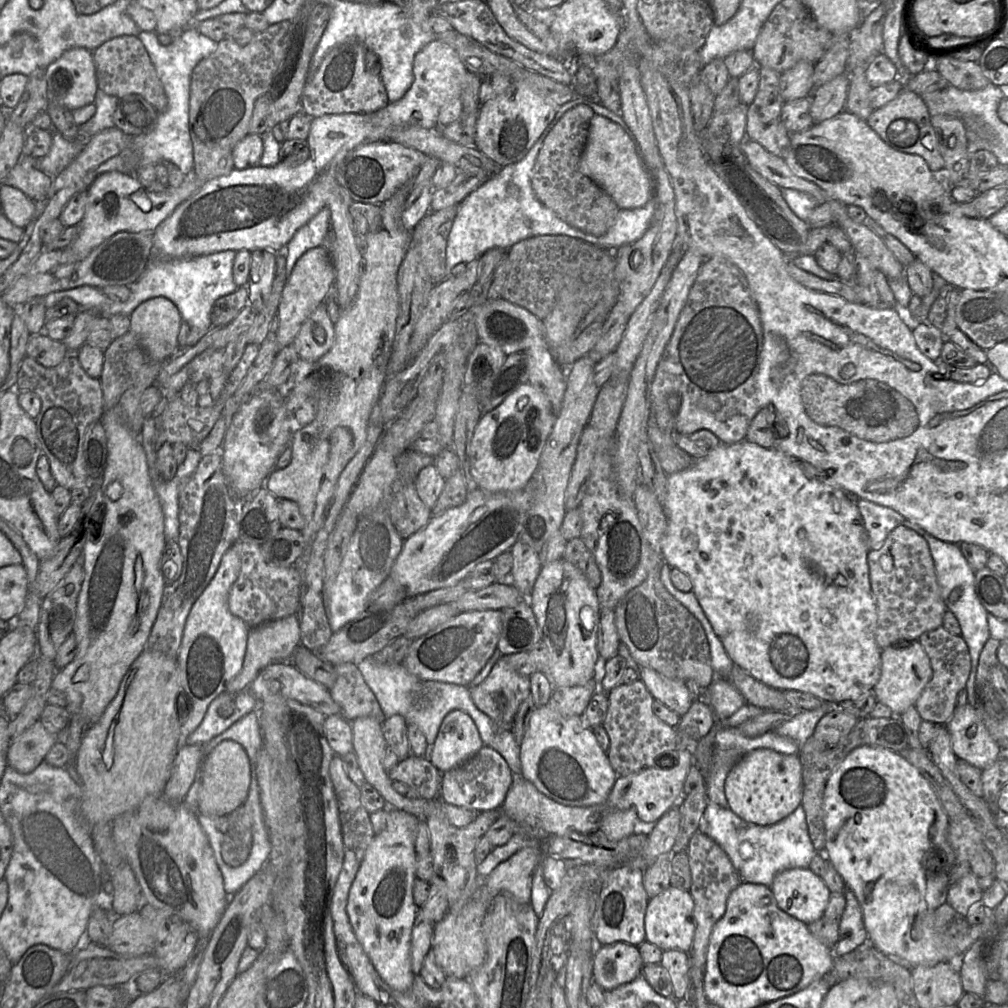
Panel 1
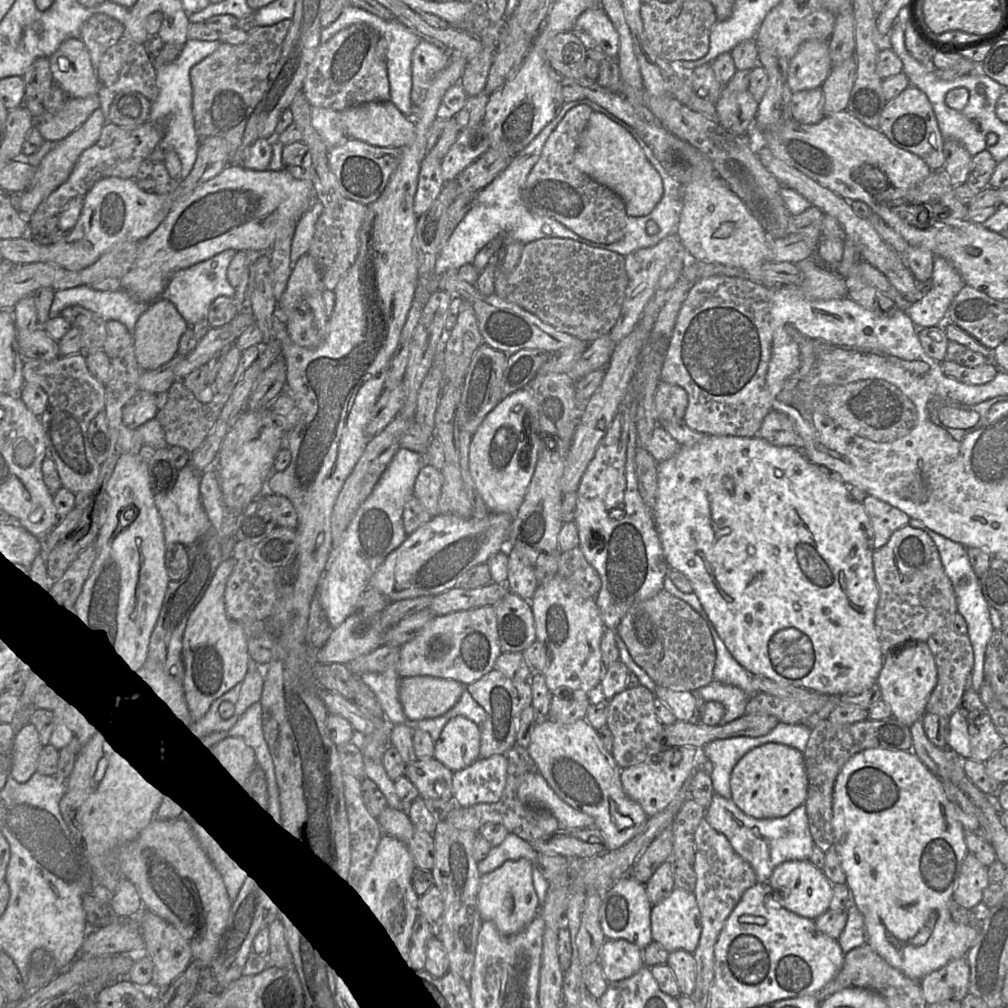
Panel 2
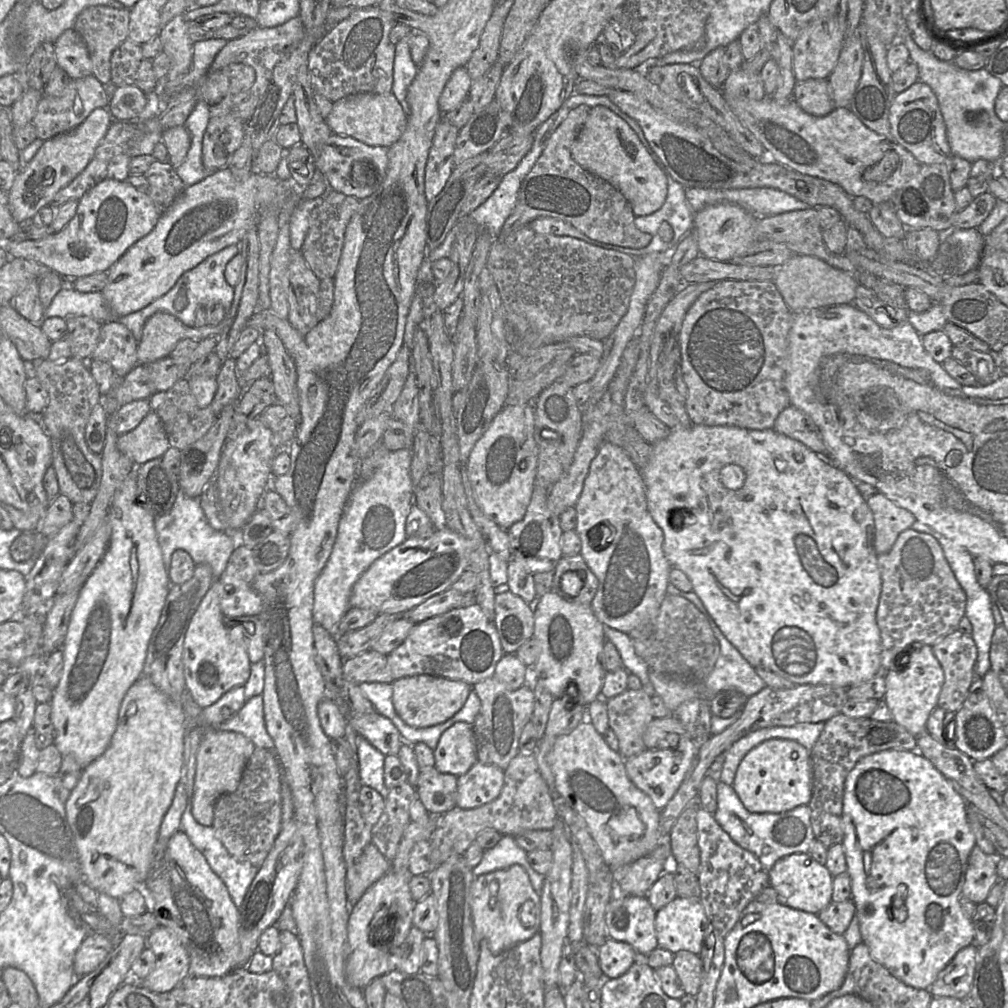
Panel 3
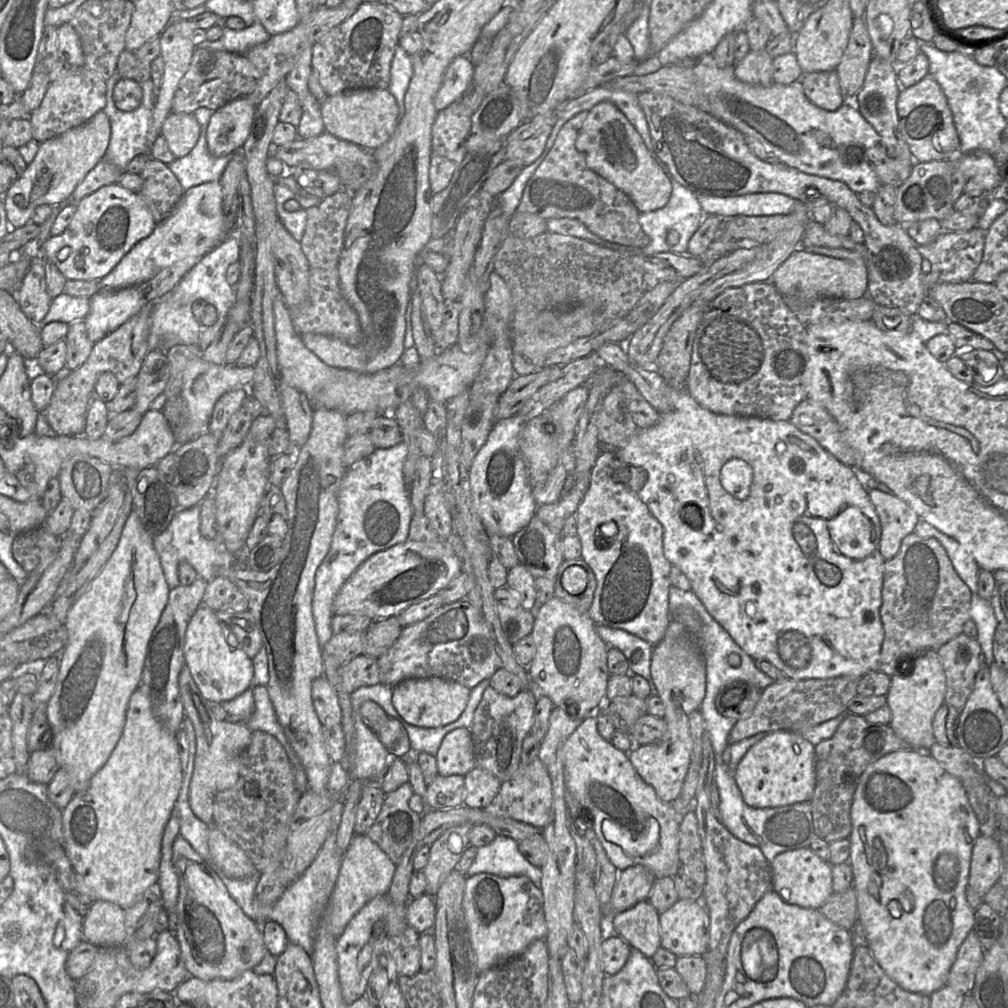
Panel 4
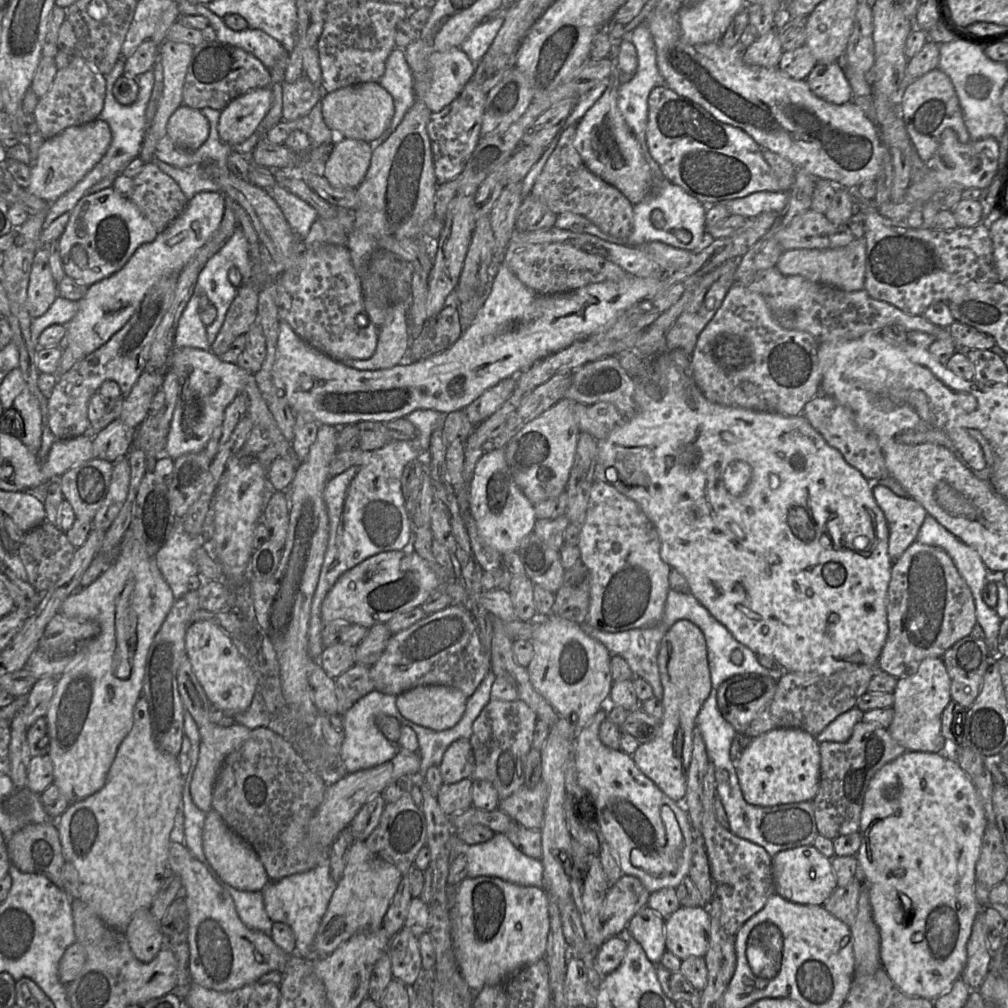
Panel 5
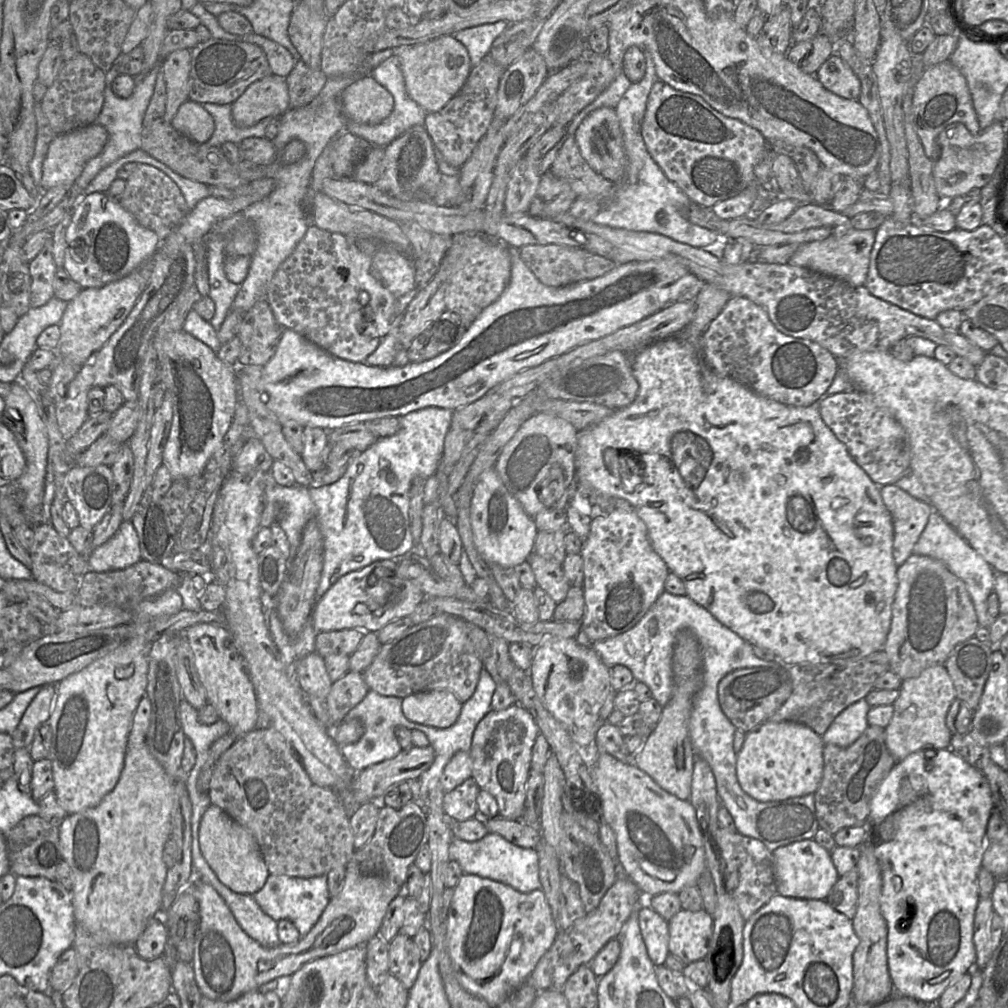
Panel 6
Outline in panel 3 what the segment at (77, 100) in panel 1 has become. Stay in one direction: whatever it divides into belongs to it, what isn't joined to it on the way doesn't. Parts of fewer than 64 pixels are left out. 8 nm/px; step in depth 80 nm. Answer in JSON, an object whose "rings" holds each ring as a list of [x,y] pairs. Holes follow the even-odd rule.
{"rings":[[[74,28],[64,31],[54,43],[57,66],[63,69],[70,79],[83,78],[92,74],[92,63],[87,46]]]}

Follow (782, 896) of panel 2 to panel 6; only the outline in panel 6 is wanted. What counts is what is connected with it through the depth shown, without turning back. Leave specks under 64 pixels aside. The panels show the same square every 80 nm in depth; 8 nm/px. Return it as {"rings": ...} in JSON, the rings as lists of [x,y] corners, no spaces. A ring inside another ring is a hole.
{"rings":[[[813,838],[778,847],[773,851],[772,858],[776,891],[785,897],[825,900],[839,878],[831,852]]]}

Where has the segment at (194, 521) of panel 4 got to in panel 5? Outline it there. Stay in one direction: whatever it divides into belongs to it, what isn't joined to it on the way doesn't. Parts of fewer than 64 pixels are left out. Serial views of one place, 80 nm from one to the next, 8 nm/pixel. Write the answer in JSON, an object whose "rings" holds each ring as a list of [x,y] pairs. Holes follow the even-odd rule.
{"rings":[[[177,520],[166,543],[154,556],[157,566],[176,599],[190,591],[189,578],[199,574],[193,561],[193,554],[202,546],[202,539],[188,534],[182,520]]]}

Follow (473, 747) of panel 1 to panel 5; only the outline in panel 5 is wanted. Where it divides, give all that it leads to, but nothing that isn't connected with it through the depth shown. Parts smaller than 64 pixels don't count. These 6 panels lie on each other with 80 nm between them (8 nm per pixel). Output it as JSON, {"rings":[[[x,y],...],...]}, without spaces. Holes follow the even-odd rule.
{"rings":[[[458,739],[445,751],[439,766],[443,784],[454,784],[471,778],[474,771],[474,755],[470,739]]]}

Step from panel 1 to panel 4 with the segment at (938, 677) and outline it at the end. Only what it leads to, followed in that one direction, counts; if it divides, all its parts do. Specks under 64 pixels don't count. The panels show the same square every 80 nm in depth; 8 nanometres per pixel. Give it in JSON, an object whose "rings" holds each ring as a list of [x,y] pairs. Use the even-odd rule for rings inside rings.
{"rings":[[[961,633],[943,644],[937,653],[941,659],[946,675],[946,692],[944,704],[962,710],[969,695],[972,693],[975,678],[983,664],[982,649],[979,642]]]}

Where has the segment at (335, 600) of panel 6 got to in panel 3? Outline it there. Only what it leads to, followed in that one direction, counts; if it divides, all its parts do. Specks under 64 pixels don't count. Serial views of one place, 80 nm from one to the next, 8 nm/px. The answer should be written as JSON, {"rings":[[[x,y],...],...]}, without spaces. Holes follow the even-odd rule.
{"rings":[[[447,526],[425,538],[408,537],[377,558],[358,578],[349,597],[350,607],[380,613],[404,614],[431,596],[450,588],[469,567],[468,542]]]}

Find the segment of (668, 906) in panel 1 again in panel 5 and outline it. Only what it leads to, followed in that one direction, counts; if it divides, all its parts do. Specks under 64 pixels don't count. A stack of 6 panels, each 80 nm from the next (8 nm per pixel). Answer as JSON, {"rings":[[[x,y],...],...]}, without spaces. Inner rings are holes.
{"rings":[[[707,905],[680,906],[665,919],[665,946],[680,960],[704,957],[710,937],[710,914]]]}

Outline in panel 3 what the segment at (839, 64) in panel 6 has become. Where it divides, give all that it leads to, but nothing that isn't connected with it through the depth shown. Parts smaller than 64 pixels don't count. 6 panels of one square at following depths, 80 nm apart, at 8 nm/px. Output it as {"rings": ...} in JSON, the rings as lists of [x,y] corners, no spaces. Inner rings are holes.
{"rings":[[[827,79],[796,82],[793,100],[804,112],[817,117],[826,116],[835,109]]]}

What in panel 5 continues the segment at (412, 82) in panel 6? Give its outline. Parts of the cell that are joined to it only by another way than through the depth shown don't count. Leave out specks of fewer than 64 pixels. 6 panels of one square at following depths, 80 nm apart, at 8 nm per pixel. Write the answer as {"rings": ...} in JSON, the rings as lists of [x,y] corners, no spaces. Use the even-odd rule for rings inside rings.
{"rings":[[[461,47],[430,56],[430,83],[421,98],[431,112],[439,112],[462,91],[475,73],[475,63]]]}

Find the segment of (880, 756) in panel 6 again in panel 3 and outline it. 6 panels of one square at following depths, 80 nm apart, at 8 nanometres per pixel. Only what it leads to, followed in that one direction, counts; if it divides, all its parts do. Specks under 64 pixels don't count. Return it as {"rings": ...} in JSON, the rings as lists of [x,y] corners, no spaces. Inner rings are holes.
{"rings":[[[839,713],[825,722],[824,729],[810,750],[813,783],[808,806],[811,810],[810,819],[816,840],[827,848],[843,841],[844,784],[856,763],[865,756],[888,749],[916,751],[916,738],[894,720],[850,718]]]}

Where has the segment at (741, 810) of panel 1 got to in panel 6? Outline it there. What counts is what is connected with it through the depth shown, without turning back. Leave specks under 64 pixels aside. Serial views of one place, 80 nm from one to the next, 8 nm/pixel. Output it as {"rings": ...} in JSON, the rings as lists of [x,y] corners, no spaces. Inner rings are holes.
{"rings":[[[765,721],[746,733],[741,750],[737,754],[736,775],[745,793],[759,802],[782,801],[815,793],[824,769],[823,747],[820,735],[804,724],[783,721]]]}

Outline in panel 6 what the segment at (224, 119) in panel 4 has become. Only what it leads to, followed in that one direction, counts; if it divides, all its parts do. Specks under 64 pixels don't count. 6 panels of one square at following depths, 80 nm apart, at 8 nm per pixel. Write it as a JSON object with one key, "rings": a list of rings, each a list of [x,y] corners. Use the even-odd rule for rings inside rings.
{"rings":[[[272,74],[252,83],[231,107],[233,121],[241,128],[268,116],[279,118],[290,109],[285,78]]]}

